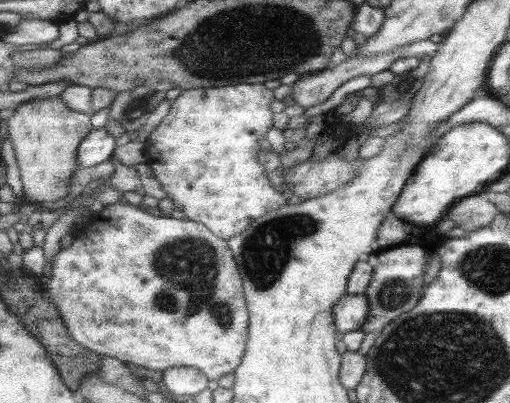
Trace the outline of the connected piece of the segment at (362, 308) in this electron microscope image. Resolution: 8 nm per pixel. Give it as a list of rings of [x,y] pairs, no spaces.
[[[344,295],[331,309],[337,332],[359,331],[367,317],[367,300],[363,295]]]

